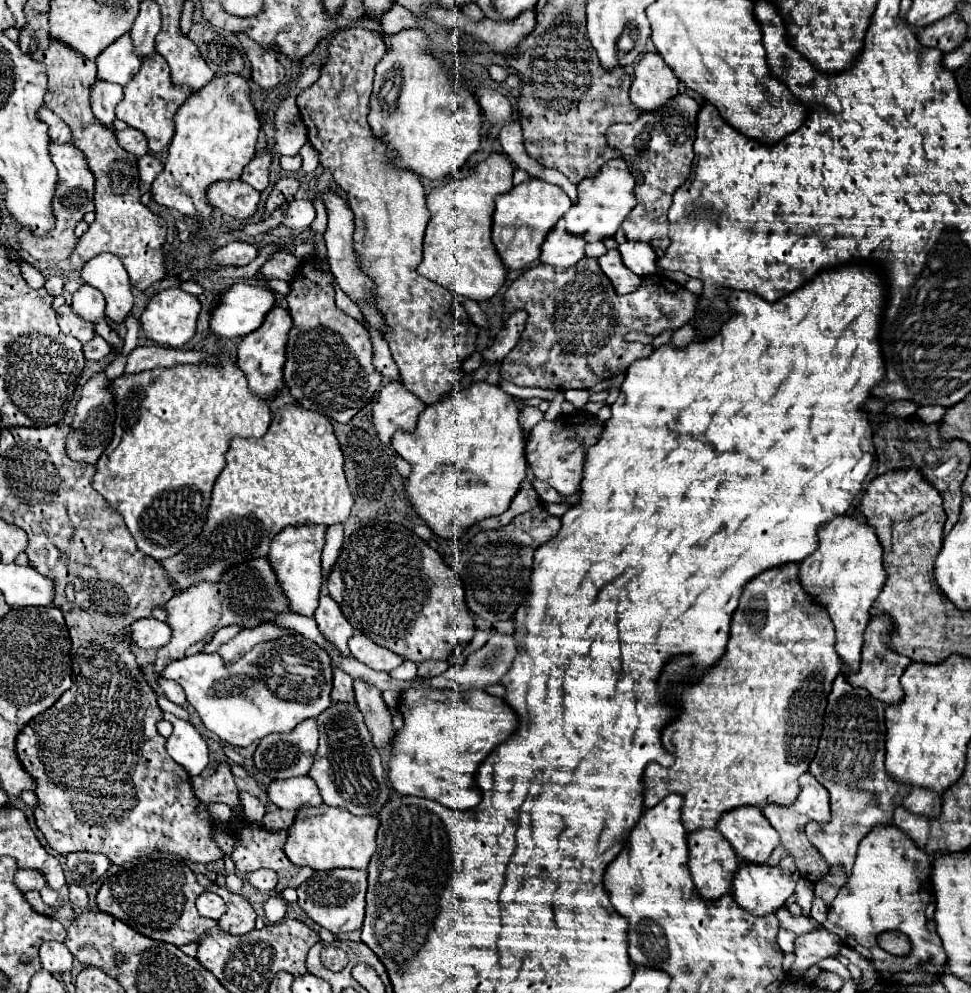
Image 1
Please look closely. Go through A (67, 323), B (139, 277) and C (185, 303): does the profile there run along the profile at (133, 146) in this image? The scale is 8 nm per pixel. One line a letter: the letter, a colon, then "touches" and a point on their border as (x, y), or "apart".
A: apart
B: touches (122, 147)
C: apart

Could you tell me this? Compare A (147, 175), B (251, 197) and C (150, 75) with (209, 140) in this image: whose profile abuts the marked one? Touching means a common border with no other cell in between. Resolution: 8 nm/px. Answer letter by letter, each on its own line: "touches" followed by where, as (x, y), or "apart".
A: touches (156, 177)
B: touches (212, 185)
C: touches (182, 103)

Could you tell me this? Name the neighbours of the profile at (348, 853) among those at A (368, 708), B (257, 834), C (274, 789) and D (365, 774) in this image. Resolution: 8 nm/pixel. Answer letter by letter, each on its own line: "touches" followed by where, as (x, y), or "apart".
A: apart
B: touches (288, 857)
C: touches (310, 805)
D: touches (348, 811)

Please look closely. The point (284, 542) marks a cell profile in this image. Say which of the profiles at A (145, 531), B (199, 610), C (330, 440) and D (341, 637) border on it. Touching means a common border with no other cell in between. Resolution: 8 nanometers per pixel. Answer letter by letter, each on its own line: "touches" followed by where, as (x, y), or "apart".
A: apart
B: touches (279, 583)
C: touches (293, 526)
D: touches (317, 604)

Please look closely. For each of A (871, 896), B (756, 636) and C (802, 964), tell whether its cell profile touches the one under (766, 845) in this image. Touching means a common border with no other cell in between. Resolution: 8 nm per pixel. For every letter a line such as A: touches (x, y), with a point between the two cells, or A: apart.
A: apart
B: touches (737, 808)
C: apart

